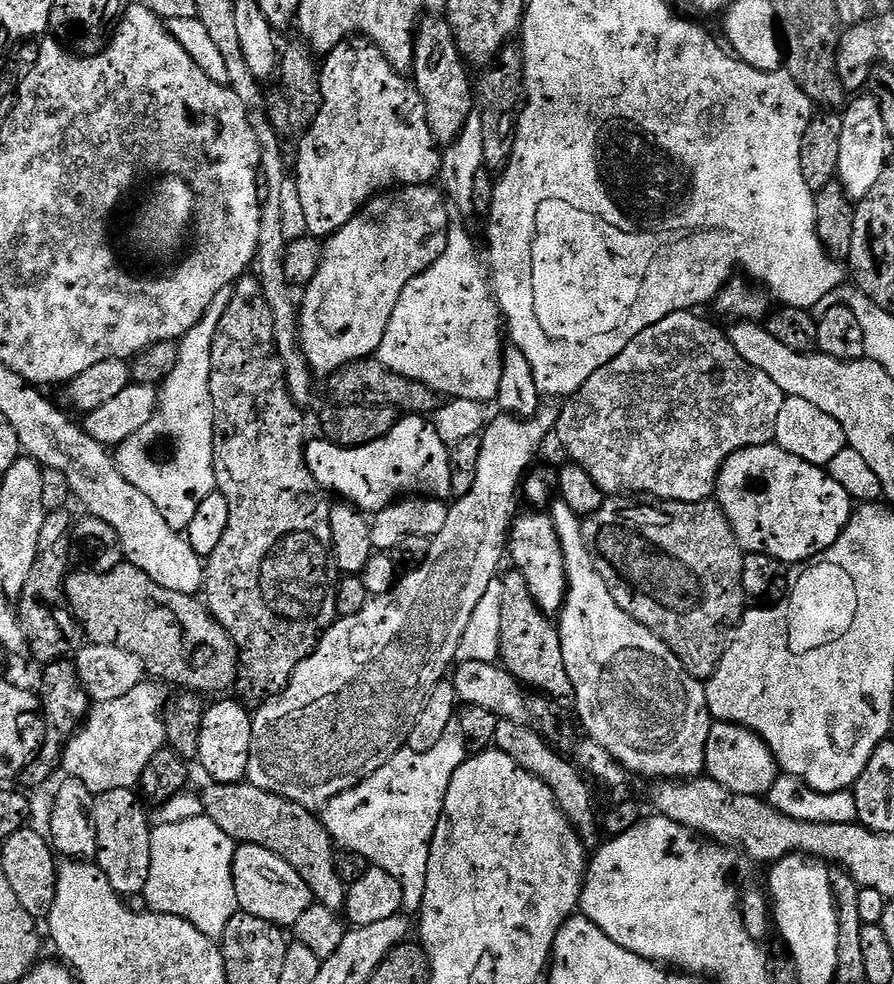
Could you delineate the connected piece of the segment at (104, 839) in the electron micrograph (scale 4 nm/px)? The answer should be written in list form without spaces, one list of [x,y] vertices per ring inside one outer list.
[[[131,788],[99,793],[92,806],[92,817],[96,823],[98,838],[95,863],[99,864],[102,874],[110,878],[110,886],[114,886],[121,898],[143,892],[150,878],[152,828],[150,823],[148,824],[148,816],[144,813],[143,807],[145,808],[145,805],[141,797]]]

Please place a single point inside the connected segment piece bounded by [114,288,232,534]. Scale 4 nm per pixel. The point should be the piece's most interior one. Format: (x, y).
(184, 415)

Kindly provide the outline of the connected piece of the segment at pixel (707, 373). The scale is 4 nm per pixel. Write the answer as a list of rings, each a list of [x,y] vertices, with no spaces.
[[[692,310],[675,312],[662,318],[662,322],[642,330],[642,334],[638,334],[638,338],[634,338],[630,346],[622,350],[622,354],[618,354],[609,364],[602,366],[594,374],[590,374],[586,383],[565,403],[568,405],[564,409],[562,407],[559,409],[554,436],[560,439],[560,444],[568,455],[567,459],[582,470],[586,470],[586,474],[590,474],[590,478],[598,482],[598,486],[604,493],[639,494],[641,497],[657,500],[702,502],[715,493],[716,479],[726,458],[730,458],[734,452],[743,448],[753,448],[775,441],[778,413],[782,411],[786,399],[784,391],[774,386],[774,381],[766,378],[762,370],[754,370],[754,366],[750,366],[750,362],[746,362],[746,358],[742,358],[742,354],[734,350],[734,346],[723,331],[719,332],[710,321],[696,315],[700,314]]]

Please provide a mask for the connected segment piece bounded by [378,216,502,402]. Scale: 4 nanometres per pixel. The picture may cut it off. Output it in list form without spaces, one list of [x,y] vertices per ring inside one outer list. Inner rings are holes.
[[[460,216],[451,219],[446,250],[442,250],[438,262],[414,277],[406,290],[402,290],[398,306],[390,314],[390,326],[386,326],[378,359],[394,374],[422,382],[441,397],[492,402],[496,399],[492,386],[500,380],[500,312],[488,293],[487,282],[480,277],[480,260],[463,220]],[[456,356],[464,356],[472,368],[484,368],[492,386],[460,388]]]

